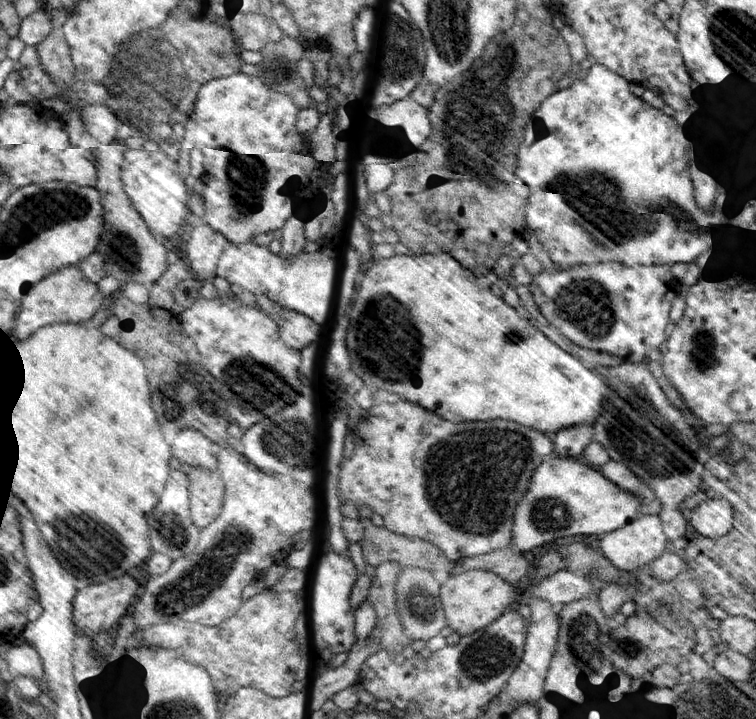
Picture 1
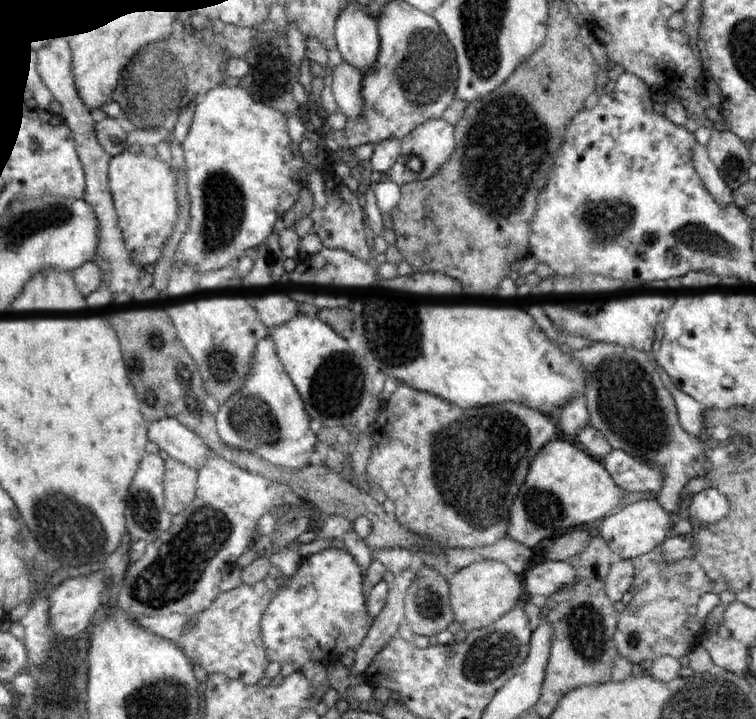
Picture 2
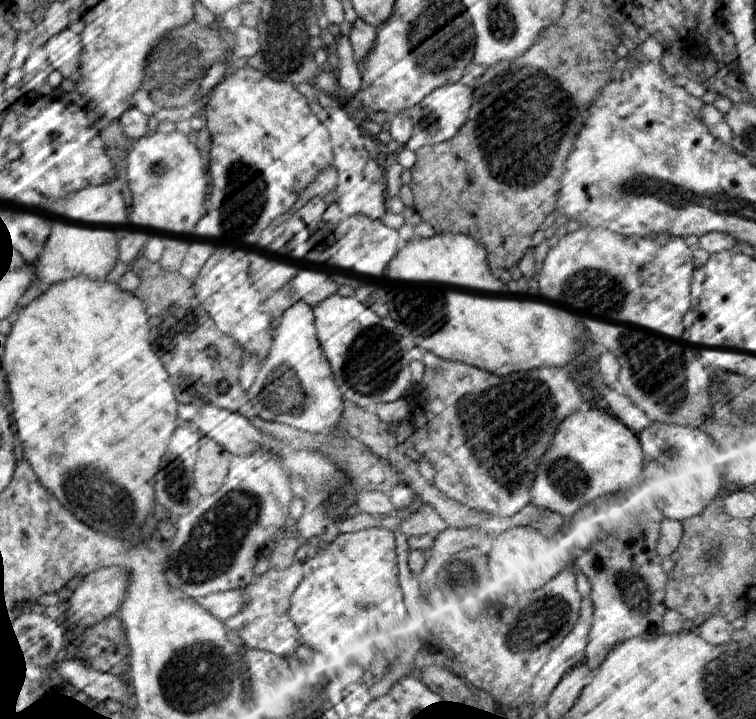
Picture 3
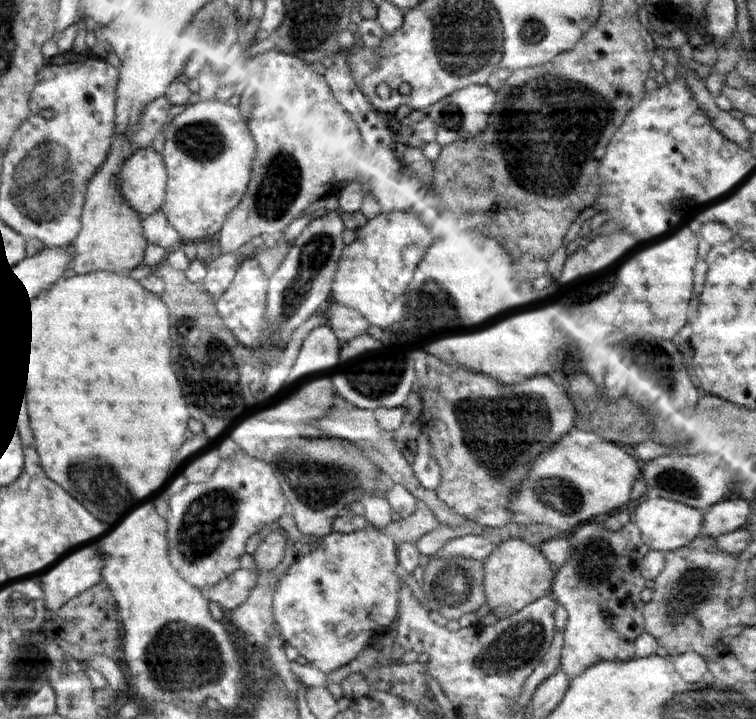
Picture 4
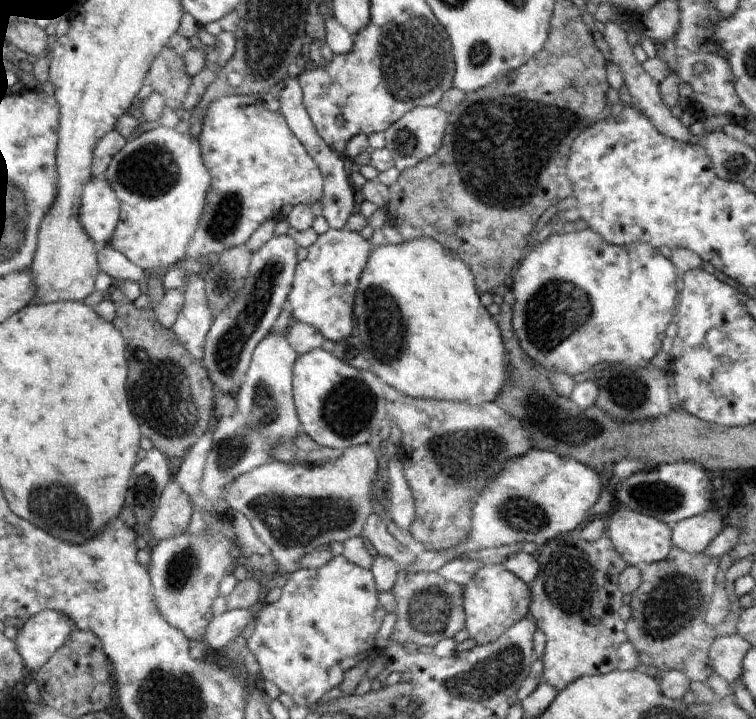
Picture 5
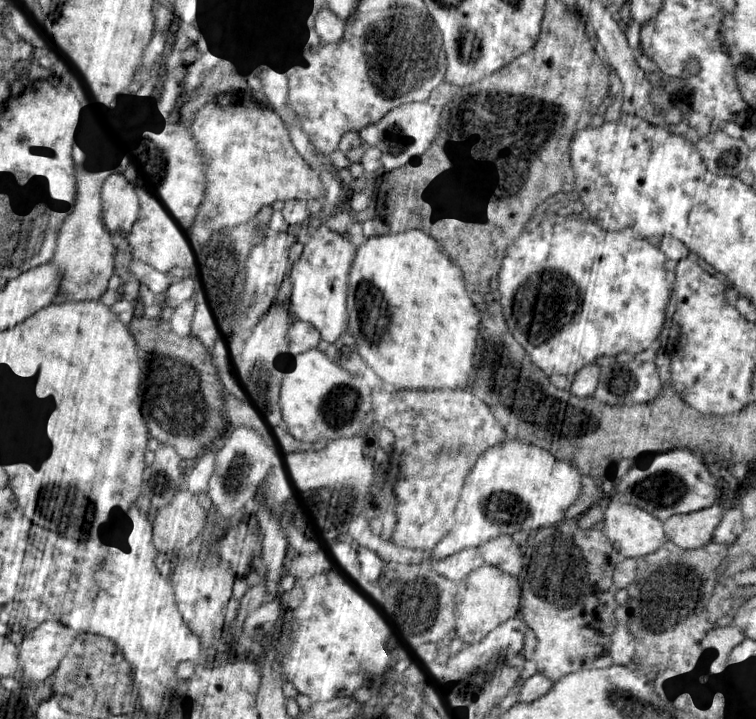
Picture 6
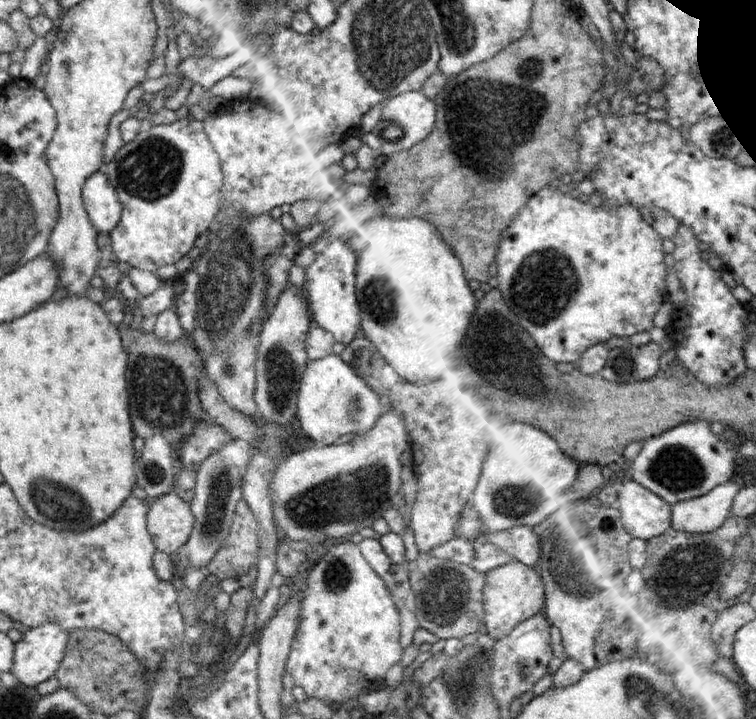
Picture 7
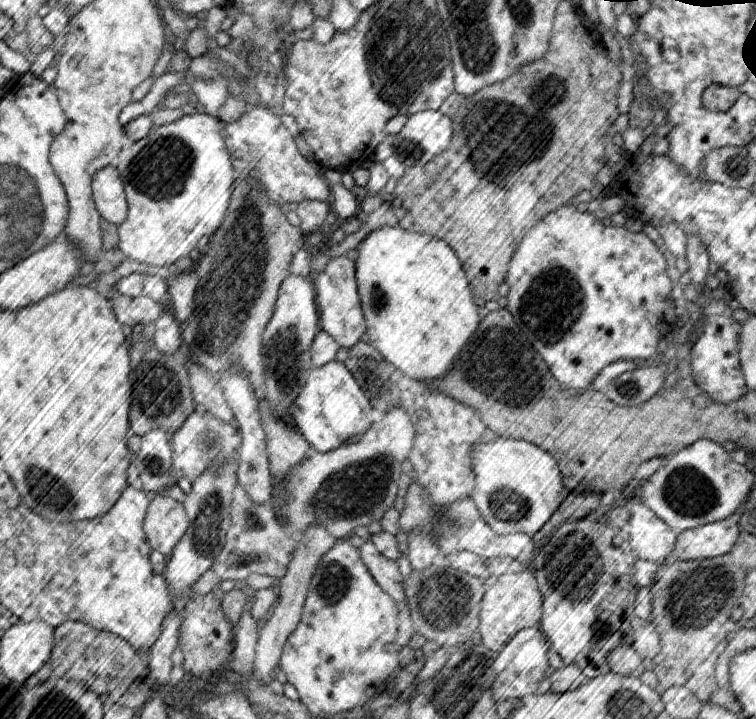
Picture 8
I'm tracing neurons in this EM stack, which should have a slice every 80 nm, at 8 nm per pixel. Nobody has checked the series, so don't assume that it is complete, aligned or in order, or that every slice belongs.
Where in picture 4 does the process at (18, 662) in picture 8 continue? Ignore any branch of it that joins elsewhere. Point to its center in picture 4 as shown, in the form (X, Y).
(67, 579)

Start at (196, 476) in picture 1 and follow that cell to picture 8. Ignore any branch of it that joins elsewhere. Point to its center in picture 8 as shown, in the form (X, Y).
(166, 523)

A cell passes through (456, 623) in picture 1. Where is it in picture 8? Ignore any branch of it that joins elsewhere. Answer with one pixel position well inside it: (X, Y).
(512, 603)

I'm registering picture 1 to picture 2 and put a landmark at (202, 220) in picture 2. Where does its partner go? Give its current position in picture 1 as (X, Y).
(225, 207)

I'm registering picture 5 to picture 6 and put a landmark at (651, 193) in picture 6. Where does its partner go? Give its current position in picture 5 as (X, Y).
(659, 199)

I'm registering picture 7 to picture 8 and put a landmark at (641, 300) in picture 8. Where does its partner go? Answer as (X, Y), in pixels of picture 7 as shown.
(631, 277)

